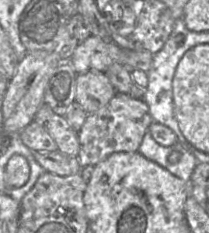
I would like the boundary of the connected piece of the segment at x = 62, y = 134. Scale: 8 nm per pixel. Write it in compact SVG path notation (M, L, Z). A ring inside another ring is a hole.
M43 102L33 120L42 125L55 140L57 151L77 156L79 152L78 132L70 126L64 116L54 113L50 106Z

